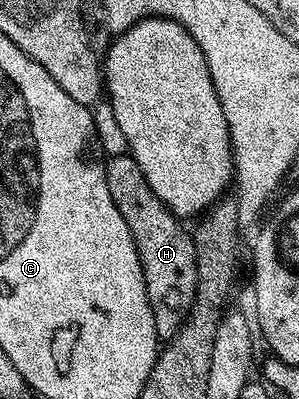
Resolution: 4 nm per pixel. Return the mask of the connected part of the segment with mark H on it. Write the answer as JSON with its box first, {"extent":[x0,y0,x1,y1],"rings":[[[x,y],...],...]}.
{"extent":[104,154,196,336],"rings":[[[131,154],[111,155],[104,162],[104,175],[106,188],[110,188],[110,196],[118,212],[122,212],[130,236],[134,236],[134,248],[138,248],[156,333],[171,336],[183,326],[196,295],[196,249],[189,227],[184,227],[187,225],[171,208],[154,196],[154,188],[146,184],[146,176],[142,176],[142,168],[138,168]]]}

